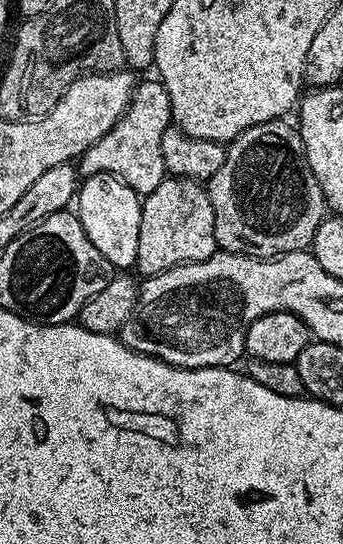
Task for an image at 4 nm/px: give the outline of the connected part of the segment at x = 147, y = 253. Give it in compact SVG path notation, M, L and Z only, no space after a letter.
M168 176L142 200L142 226L138 226L138 258L135 271L141 277L156 276L180 264L193 264L218 251L214 238L214 206L207 187L199 180Z

